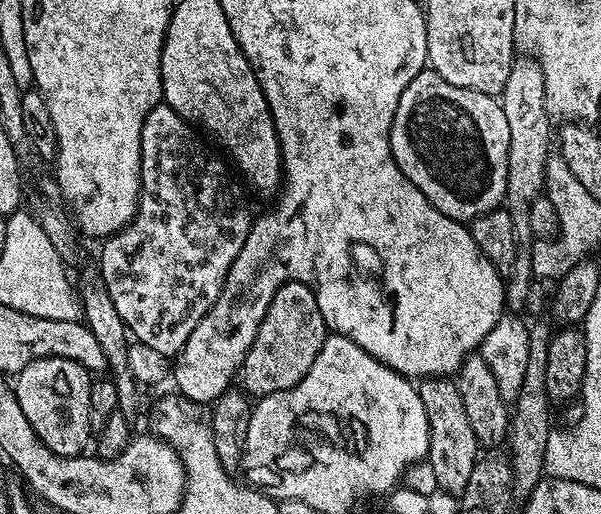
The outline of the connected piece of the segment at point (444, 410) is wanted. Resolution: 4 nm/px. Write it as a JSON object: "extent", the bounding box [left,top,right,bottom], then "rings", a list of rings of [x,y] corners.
{"extent":[417,376,480,496],"rings":[[[450,376],[424,378],[417,383],[417,388],[420,404],[424,404],[424,416],[428,416],[430,447],[426,458],[430,462],[430,474],[434,477],[433,485],[439,490],[461,496],[464,488],[468,488],[472,468],[478,463],[480,447],[476,432],[472,432],[472,424],[464,413],[464,400],[460,396],[458,383]]]}

